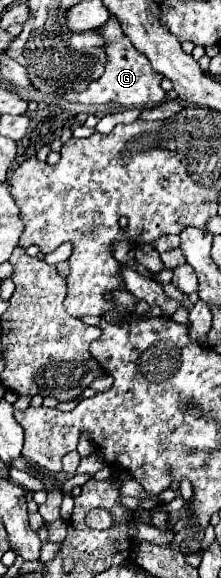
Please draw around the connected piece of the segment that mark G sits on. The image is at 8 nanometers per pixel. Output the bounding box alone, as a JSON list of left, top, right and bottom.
[63,17,165,107]

